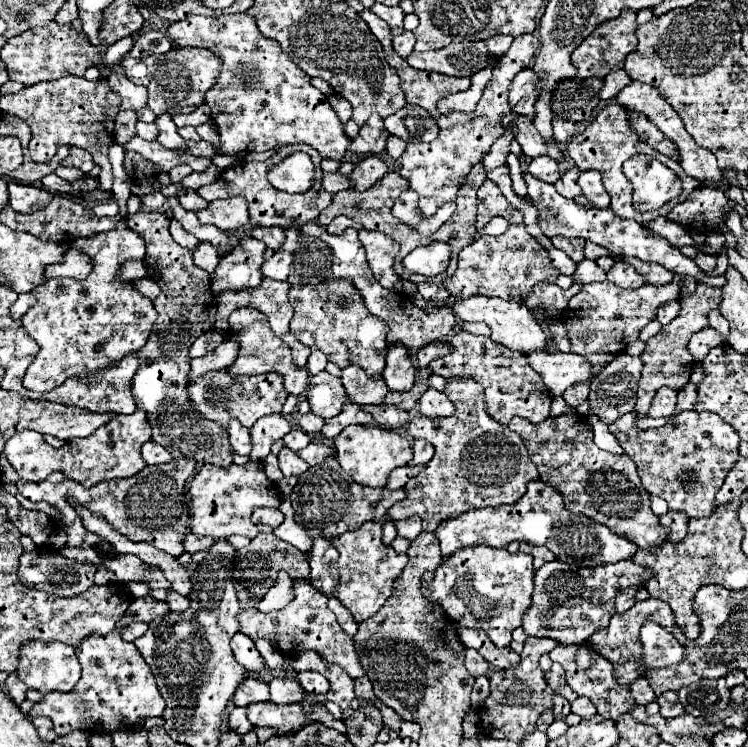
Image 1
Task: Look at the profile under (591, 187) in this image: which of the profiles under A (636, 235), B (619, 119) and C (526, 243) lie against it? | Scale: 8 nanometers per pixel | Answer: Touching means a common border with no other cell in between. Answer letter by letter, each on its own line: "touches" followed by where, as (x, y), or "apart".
A: touches (600, 208)
B: touches (602, 183)
C: apart

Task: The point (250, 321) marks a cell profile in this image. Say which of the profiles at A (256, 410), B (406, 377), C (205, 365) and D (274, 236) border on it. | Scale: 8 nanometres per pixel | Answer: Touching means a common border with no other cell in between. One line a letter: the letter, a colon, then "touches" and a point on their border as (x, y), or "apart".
A: touches (262, 373)
B: apart
C: touches (238, 350)
D: apart

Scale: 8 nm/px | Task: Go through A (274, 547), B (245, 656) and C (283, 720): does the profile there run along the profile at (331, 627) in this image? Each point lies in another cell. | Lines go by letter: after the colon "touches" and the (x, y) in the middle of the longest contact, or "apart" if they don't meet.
A: touches (301, 579)
B: touches (246, 635)
C: apart

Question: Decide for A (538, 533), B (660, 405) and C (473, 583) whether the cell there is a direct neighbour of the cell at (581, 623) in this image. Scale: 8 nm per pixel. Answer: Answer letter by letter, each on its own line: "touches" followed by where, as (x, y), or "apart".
A: touches (590, 567)
B: apart
C: touches (530, 598)

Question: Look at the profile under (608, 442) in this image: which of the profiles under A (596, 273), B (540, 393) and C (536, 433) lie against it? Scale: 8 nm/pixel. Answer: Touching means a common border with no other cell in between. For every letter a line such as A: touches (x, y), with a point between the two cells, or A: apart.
A: apart
B: apart
C: touches (595, 442)

